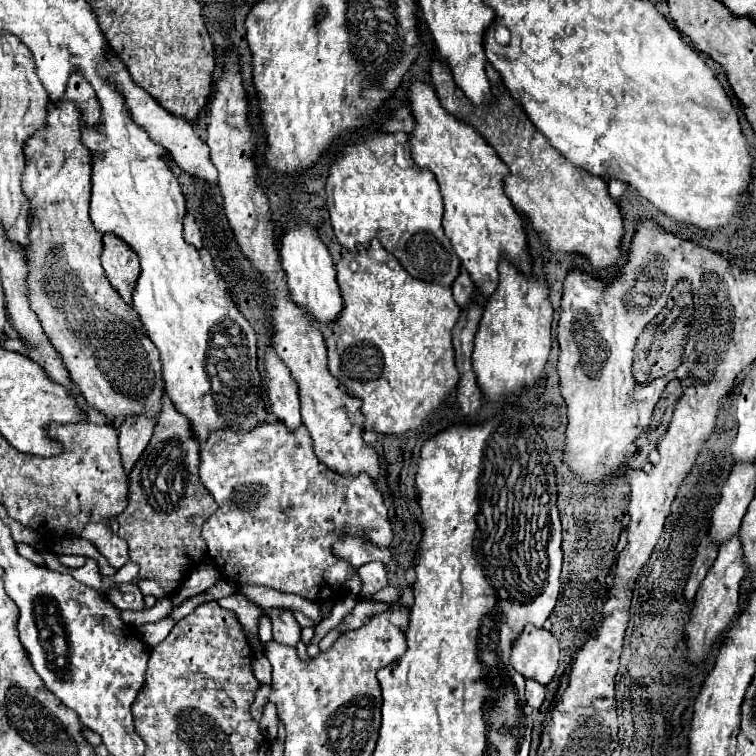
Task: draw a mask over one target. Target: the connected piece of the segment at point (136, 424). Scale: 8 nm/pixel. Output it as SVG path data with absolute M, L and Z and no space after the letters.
M136 416L136 418L124 420L120 428L120 456L122 456L122 466L126 476L130 474L130 470L134 468L134 462L140 458L146 444L150 442L154 426L156 426L156 418Z

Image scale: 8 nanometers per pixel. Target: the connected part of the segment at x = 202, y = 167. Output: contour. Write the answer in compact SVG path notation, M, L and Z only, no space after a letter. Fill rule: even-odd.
M118 58L102 60L102 64L98 66L98 72L100 72L100 74L106 74L108 78L112 78L112 80L118 82L118 86L120 86L124 98L126 98L126 106L128 106L132 118L150 134L150 138L152 138L154 142L158 142L160 146L164 146L164 148L168 150L168 154L174 158L174 162L176 162L184 172L188 172L188 174L192 174L192 176L196 176L196 178L200 178L200 180L204 180L204 182L212 182L212 184L218 182L218 180L216 180L216 178L218 178L218 172L216 172L216 168L214 168L214 164L212 164L212 160L210 160L210 150L208 150L206 142L202 142L202 140L198 138L198 134L194 132L194 128L192 128L190 122L186 122L184 118L178 118L178 116L170 114L170 112L164 110L146 90L138 88L138 86L134 84L134 80L130 78L130 74L128 74L126 66L122 64L122 60L118 60Z

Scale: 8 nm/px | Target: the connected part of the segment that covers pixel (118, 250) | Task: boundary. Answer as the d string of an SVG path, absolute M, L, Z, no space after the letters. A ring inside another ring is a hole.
M104 234L104 252L102 252L102 266L110 284L118 290L118 294L130 304L132 290L136 286L136 278L140 274L138 256L118 238L116 234Z

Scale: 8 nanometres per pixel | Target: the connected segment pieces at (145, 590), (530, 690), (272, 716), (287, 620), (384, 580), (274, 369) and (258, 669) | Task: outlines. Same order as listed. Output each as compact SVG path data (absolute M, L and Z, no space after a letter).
M142 580L142 582L136 582L136 584L138 584L138 588L140 588L142 594L154 594L156 598L164 598L164 594L160 592L160 586L158 586L156 582L152 582L152 580Z
M528 678L526 680L526 700L528 700L528 704L538 708L544 702L544 698L546 698L546 688L542 684L538 684L538 682Z
M268 702L268 704L264 706L264 718L260 720L260 726L262 726L262 730L266 732L266 736L268 736L270 740L276 738L276 732L278 732L276 724L278 724L278 720L276 720L276 708L272 706L272 702Z
M266 608L272 614L268 614L272 618L272 628L274 628L274 640L286 646L294 646L300 642L300 632L302 626L296 622L296 618L292 616L290 610L278 610L278 608Z
M370 562L360 566L360 580L362 580L362 588L360 588L360 598L364 596L372 596L378 590L388 586L388 570L382 562Z
M266 348L266 396L270 412L274 412L288 430L298 430L298 426L302 426L298 382L294 384L290 370L286 370L272 348Z
M256 652L252 660L252 668L260 684L270 684L272 681L272 666L263 652Z

